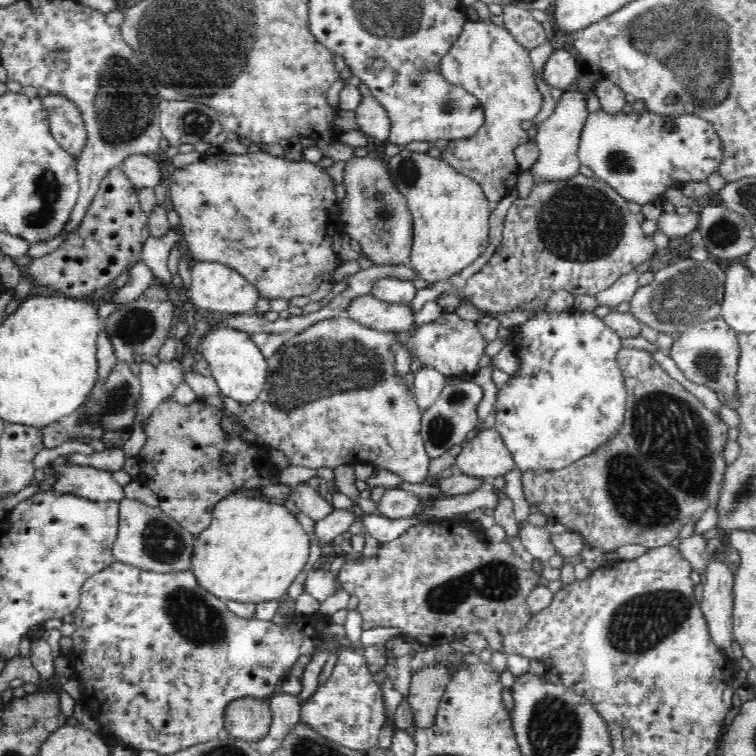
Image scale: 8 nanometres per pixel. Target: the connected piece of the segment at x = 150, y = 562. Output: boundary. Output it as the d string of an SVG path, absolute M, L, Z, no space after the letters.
M125 496L114 502L117 504L117 529L111 544L111 553L115 560L158 572L190 568L189 560L195 535L185 531L160 505L152 506L138 498Z

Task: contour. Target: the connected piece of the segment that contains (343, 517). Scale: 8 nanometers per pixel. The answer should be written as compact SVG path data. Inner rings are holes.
M335 508L322 518L315 521L315 533L321 543L331 542L342 532L350 529L356 522L364 521L364 515L356 508Z

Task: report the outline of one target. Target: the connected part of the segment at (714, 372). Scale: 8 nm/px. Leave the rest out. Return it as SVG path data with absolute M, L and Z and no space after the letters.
M722 316L704 320L688 327L674 342L668 355L674 359L678 368L688 381L703 384L710 390L722 392L726 397L733 396L733 382L738 366L739 345L737 333L726 325Z

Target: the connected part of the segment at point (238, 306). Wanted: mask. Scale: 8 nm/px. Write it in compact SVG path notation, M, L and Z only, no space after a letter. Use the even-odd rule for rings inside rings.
M195 261L190 265L190 301L206 312L254 314L258 295L254 287L235 270L219 262Z

